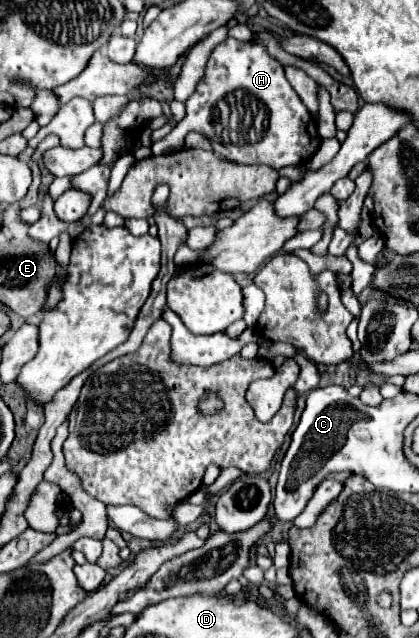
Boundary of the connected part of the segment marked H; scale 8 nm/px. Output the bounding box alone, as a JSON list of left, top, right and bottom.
[152,38,322,168]

